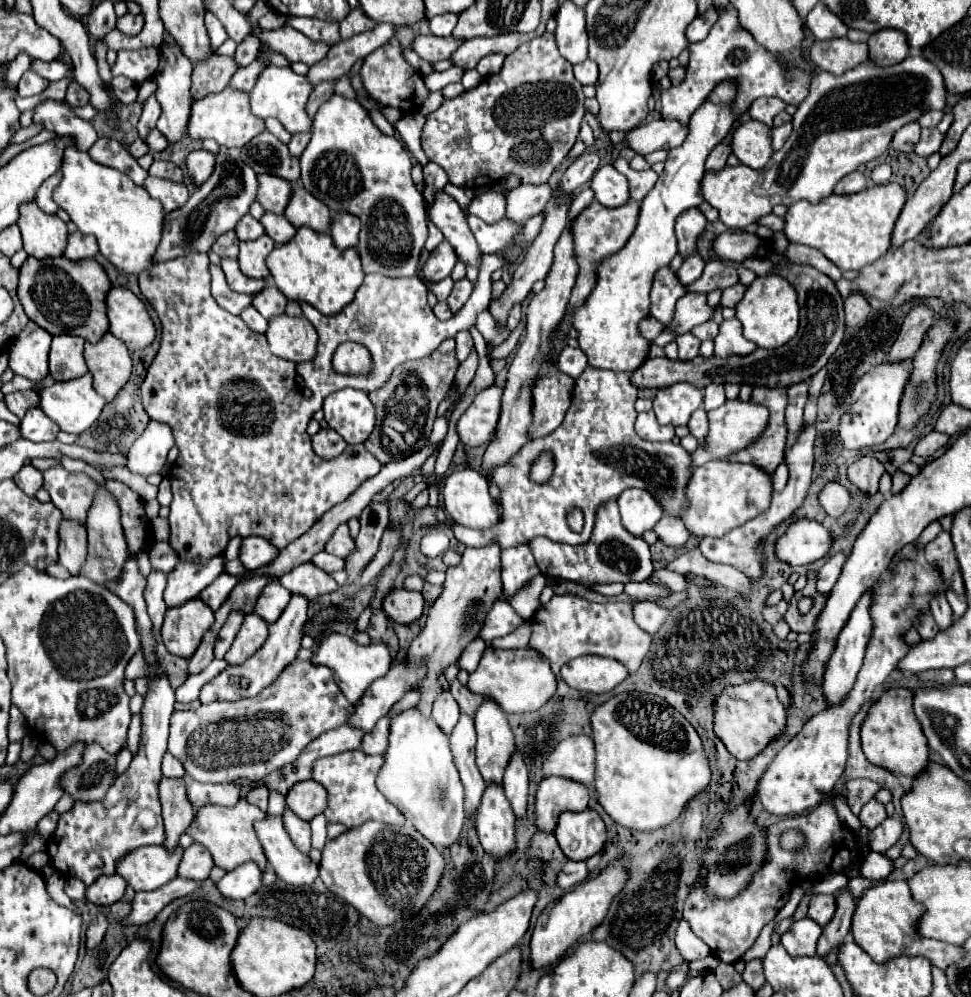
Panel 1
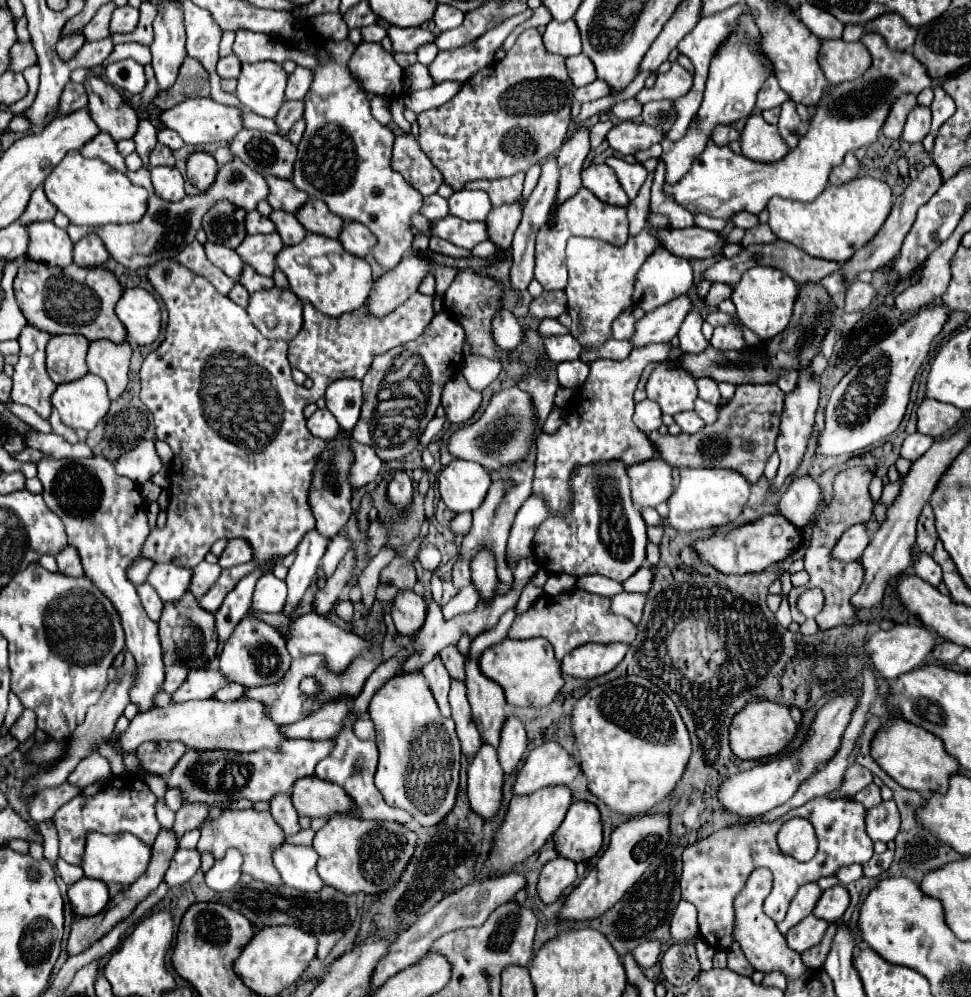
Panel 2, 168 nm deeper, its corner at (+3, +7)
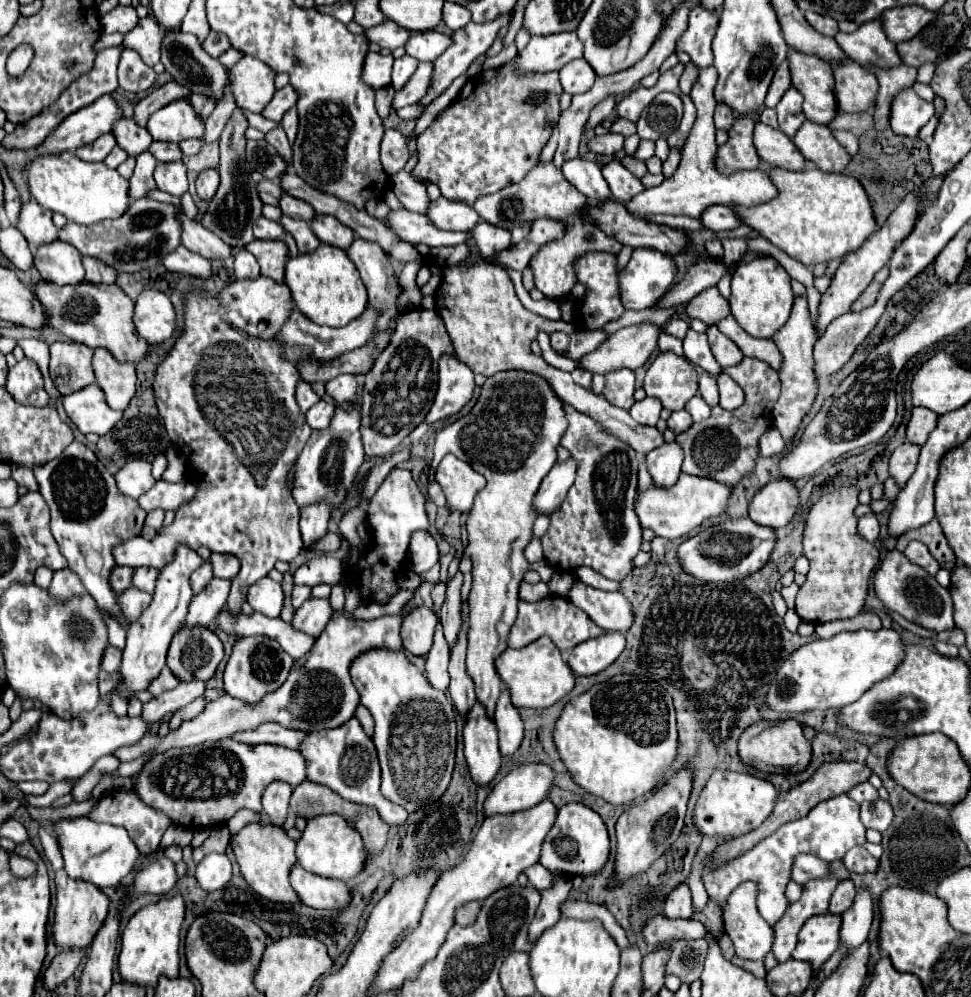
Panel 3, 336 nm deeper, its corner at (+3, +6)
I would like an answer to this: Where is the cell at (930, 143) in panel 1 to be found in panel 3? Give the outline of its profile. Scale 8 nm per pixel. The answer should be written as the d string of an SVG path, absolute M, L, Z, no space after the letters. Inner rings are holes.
M902 89L896 93L890 107L890 127L894 133L904 133L908 137L916 137L920 127L928 123L934 115L934 105L920 99L914 89Z

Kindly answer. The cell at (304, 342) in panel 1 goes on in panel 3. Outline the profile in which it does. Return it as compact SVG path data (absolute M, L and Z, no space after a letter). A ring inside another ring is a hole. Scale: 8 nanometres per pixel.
M260 275L258 279L234 279L220 291L218 299L224 319L234 329L240 329L260 339L272 339L280 331L282 323L288 319L288 313L292 311L292 295L288 285L276 283L264 275Z

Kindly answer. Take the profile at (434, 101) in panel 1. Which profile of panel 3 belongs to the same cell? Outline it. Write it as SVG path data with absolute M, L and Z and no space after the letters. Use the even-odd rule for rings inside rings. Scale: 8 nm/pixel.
M416 155L410 157L406 167L392 177L392 191L396 193L396 197L398 197L398 201L402 203L404 209L424 213L424 209L428 209L428 205L430 205L430 199L426 195L424 185L414 181L408 173L408 169L412 169L414 165L416 165Z

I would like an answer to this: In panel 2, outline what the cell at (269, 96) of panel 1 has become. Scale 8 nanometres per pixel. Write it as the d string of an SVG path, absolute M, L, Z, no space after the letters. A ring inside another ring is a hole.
M276 62L242 64L236 96L252 112L274 118L284 104L288 74Z

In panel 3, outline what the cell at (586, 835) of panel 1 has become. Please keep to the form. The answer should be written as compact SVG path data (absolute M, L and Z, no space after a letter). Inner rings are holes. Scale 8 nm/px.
M568 803L560 807L554 827L552 831L548 831L542 843L540 865L552 873L586 877L586 875L600 873L608 863L608 857L610 857L610 837L600 815L582 803Z

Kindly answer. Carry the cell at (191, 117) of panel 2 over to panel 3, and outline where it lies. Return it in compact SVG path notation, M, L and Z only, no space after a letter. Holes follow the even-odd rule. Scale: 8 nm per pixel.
M172 101L170 105L158 109L150 117L146 129L154 141L180 143L190 137L204 137L204 121L194 113L188 101Z

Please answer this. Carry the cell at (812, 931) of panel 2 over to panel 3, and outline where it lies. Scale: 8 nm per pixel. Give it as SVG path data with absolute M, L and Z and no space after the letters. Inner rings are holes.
M826 913L810 917L800 929L792 957L810 963L814 977L820 973L828 957L840 947L840 925L842 925L840 915Z

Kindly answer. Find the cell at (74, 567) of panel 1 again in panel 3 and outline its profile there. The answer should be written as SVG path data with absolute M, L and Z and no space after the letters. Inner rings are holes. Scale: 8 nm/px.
M62 569L60 573L54 573L48 593L52 597L56 597L58 601L68 601L72 597L82 597L86 593L86 589L80 583L80 579L76 577L76 573L72 573L70 569Z

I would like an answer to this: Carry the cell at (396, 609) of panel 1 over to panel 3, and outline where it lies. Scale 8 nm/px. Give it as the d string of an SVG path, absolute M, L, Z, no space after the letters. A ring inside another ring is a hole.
M414 607L412 613L404 619L402 625L402 641L404 649L410 651L412 655L426 657L430 647L432 647L432 635L438 619L428 607Z

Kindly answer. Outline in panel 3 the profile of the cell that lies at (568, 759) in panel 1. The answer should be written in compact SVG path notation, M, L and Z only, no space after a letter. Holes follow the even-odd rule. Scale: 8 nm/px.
M520 765L512 769L484 801L484 817L526 811L546 799L552 787L552 769L548 765Z

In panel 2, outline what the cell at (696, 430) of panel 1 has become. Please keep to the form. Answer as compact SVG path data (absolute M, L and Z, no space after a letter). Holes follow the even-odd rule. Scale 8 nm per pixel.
M694 410L680 412L680 414L674 416L674 420L682 428L682 432L686 432L686 434L694 434L694 432L698 432L704 426L704 420Z

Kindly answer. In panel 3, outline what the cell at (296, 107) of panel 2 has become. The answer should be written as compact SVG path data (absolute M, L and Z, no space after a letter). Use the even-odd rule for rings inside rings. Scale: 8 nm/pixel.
M274 129L272 133L266 135L266 141L282 155L282 159L288 163L288 169L292 169L292 149L290 149L290 143L286 139L286 133L284 129Z

